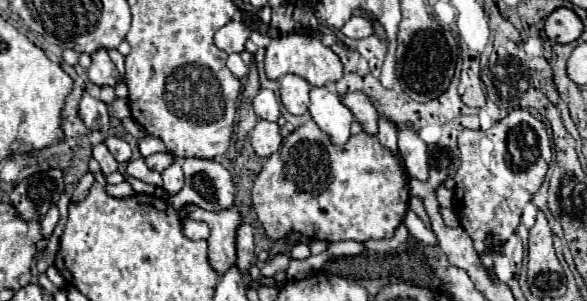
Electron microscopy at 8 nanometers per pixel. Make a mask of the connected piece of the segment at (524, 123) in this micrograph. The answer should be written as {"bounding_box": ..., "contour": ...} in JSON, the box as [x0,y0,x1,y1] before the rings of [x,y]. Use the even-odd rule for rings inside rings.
{"bounding_box":[453,109,553,257],"contour":[[[517,109],[511,111],[505,119],[495,123],[487,131],[473,131],[463,129],[459,135],[459,151],[461,151],[461,167],[455,173],[455,195],[453,195],[453,209],[459,217],[459,223],[475,243],[475,251],[479,257],[493,257],[509,239],[509,235],[515,233],[523,207],[531,201],[533,193],[541,187],[547,167],[551,163],[553,151],[549,135],[541,121],[537,121],[529,111]],[[487,237],[493,237],[493,247],[487,245]]]}

